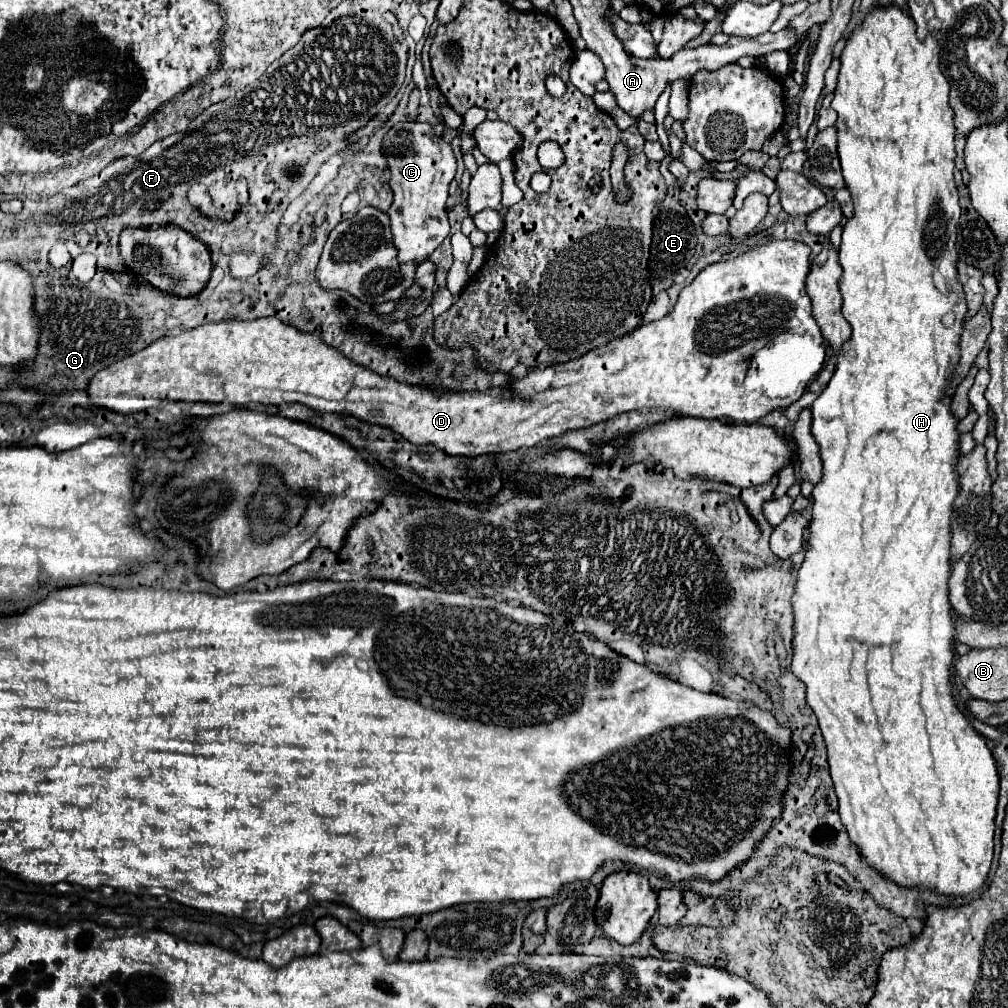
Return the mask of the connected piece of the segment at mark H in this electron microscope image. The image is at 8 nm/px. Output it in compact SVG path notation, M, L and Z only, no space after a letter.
M890 5L890 7L874 7L870 11L870 15L864 19L864 23L860 27L856 27L840 55L842 67L838 73L838 85L834 91L834 99L832 99L832 109L838 111L838 155L840 155L840 165L842 165L842 175L846 181L846 187L852 193L852 203L854 203L854 215L852 219L848 219L848 223L844 225L842 231L842 243L840 243L840 265L844 267L842 273L842 281L840 281L840 293L844 297L844 307L842 307L842 315L846 317L846 321L852 325L852 335L850 339L840 347L840 351L836 353L836 371L830 379L830 383L826 385L826 389L818 395L818 399L812 403L812 435L816 439L816 443L820 445L820 457L822 457L822 479L814 485L812 491L812 523L810 523L810 537L808 537L808 545L806 545L806 557L802 567L798 569L798 581L794 587L794 595L792 595L792 613L794 613L794 635L792 635L792 649L794 649L794 659L792 659L792 673L806 685L806 701L812 707L812 711L818 717L824 741L826 741L826 749L828 749L828 763L830 763L830 773L832 773L832 781L834 781L834 789L838 795L838 803L840 803L840 817L842 823L848 831L850 841L856 845L860 857L864 859L864 863L868 863L874 871L878 871L882 877L894 881L900 887L928 887L932 889L936 895L946 895L946 897L964 897L970 893L976 893L984 887L986 877L990 873L990 865L994 859L994 819L996 819L996 803L998 803L998 771L996 771L996 761L992 757L992 751L988 747L988 741L984 735L980 735L970 719L958 709L956 697L954 697L954 685L952 685L952 663L954 663L954 649L952 645L956 643L956 621L952 617L952 607L950 607L950 595L948 595L948 579L950 579L950 571L952 571L952 563L950 563L950 523L954 517L954 499L960 495L962 485L958 483L958 457L960 457L960 431L958 431L958 423L960 419L952 413L952 395L948 395L948 385L950 385L950 377L952 377L952 369L954 365L960 363L960 335L962 335L962 325L964 325L964 317L968 313L966 307L966 299L964 299L964 289L962 283L958 283L958 253L956 253L956 225L960 219L960 205L958 205L958 189L954 183L954 159L956 159L956 151L954 151L954 123L952 123L952 109L948 105L948 81L940 71L940 55L938 55L938 43L934 37L928 37L926 41L920 41L916 37L916 23L914 19Z

